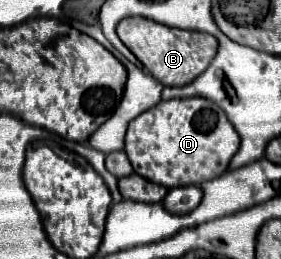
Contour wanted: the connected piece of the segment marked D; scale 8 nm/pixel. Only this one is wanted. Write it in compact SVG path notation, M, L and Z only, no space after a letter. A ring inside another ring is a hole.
M184 97L160 101L130 121L126 131L126 155L134 173L158 185L182 187L200 185L222 175L240 147L240 137L226 113L210 99Z

